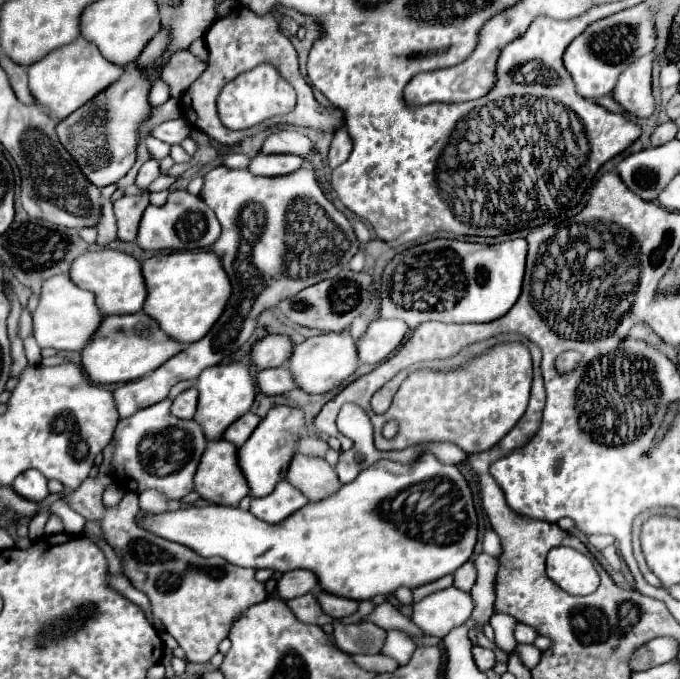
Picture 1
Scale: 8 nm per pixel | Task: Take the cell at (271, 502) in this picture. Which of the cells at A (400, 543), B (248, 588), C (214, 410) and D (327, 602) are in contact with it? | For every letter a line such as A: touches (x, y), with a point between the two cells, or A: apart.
A: touches (277, 522)
B: apart
C: apart
D: apart

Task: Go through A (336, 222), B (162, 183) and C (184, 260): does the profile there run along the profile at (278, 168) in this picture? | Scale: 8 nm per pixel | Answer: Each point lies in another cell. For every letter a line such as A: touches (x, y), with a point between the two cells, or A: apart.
A: touches (275, 176)
B: apart
C: apart

